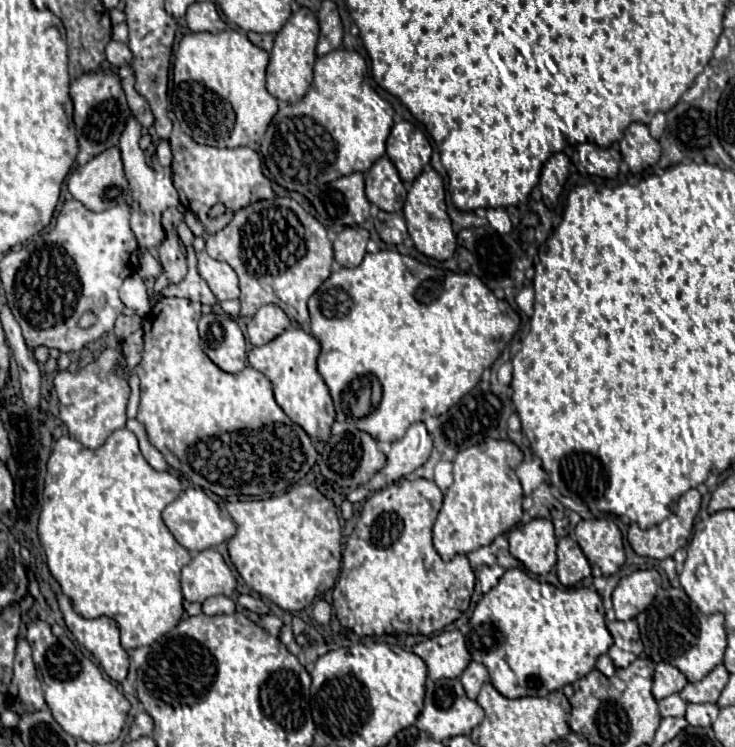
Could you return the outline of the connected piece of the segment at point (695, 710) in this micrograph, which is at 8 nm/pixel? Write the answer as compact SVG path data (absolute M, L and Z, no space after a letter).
M688 704L686 710L686 720L690 726L712 726L716 716L718 716L716 704Z

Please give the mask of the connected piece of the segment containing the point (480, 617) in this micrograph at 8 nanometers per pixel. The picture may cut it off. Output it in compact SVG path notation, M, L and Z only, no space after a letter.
M520 568L506 570L498 586L484 594L474 608L468 634L468 650L472 660L488 668L494 688L506 698L548 696L554 690L562 690L562 686L586 676L594 668L598 656L608 652L610 642L612 636L606 628L604 604L594 588L574 586L560 590L552 584L542 584Z

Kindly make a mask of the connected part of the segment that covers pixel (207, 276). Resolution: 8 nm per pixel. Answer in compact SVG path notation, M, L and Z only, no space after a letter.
M202 250L198 254L198 272L208 282L212 294L220 302L230 300L230 298L238 298L238 294L240 294L238 276L236 276L236 272L234 272L234 268L230 264L218 262L218 260L210 258L206 254L206 250Z

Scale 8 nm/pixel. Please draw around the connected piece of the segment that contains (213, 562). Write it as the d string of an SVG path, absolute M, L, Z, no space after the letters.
M214 548L198 552L188 566L182 568L182 594L186 602L198 602L212 596L232 596L236 578L222 554Z

